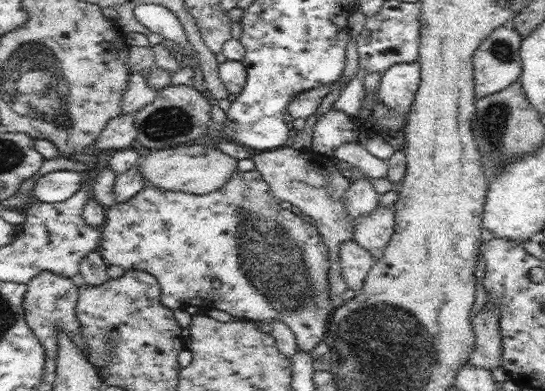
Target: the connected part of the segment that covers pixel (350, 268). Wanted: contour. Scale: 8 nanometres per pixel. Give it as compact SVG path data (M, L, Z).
M353 239L344 241L339 249L339 266L349 289L358 293L363 288L374 260L372 254Z

